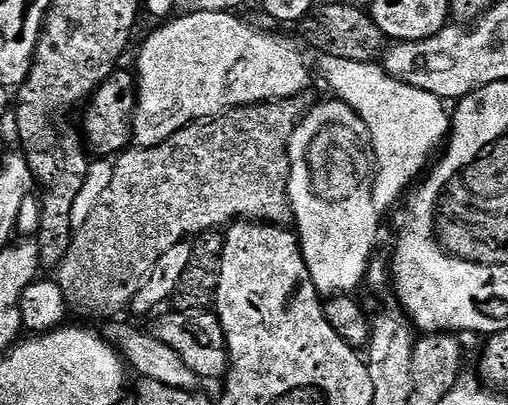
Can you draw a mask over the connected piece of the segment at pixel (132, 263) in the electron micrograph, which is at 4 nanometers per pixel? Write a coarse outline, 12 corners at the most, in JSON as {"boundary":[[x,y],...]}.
{"boundary":[[302,99],[127,148],[56,280],[117,318],[176,243],[285,226]]}

